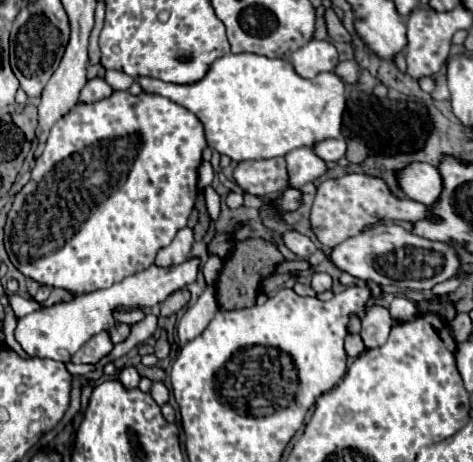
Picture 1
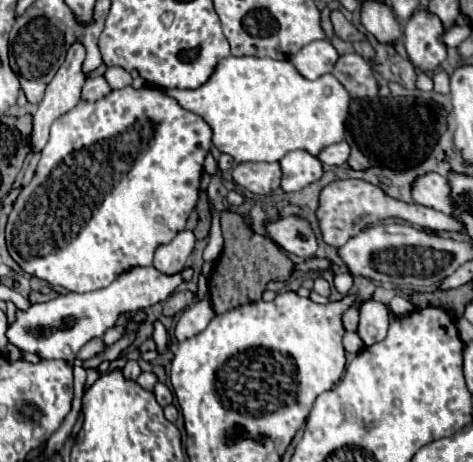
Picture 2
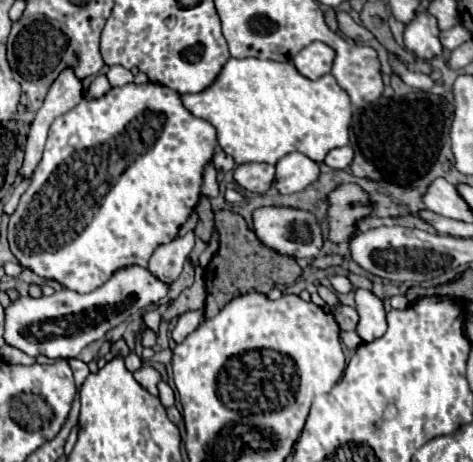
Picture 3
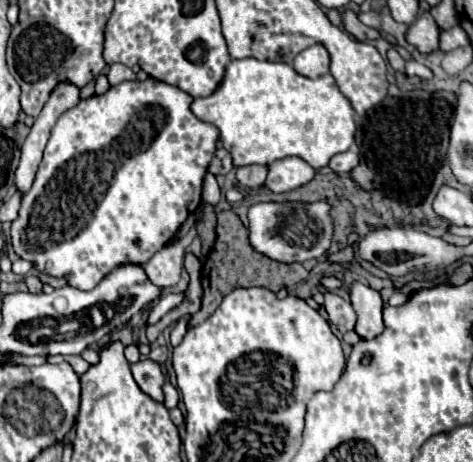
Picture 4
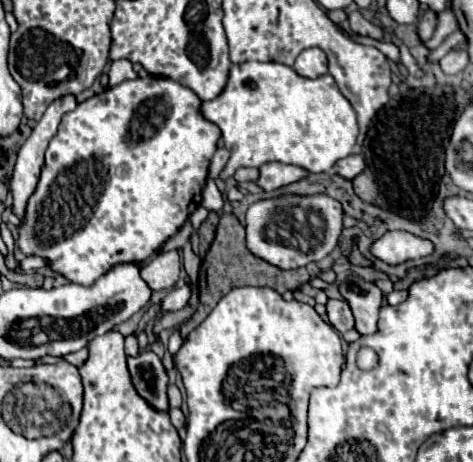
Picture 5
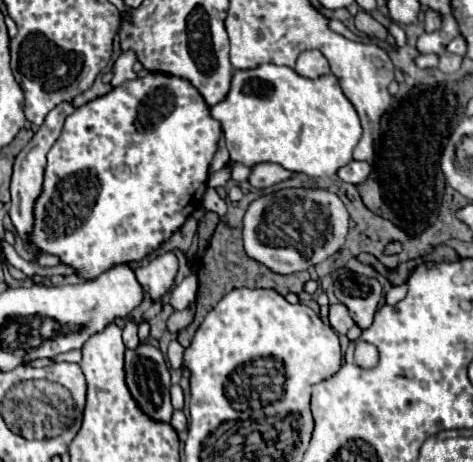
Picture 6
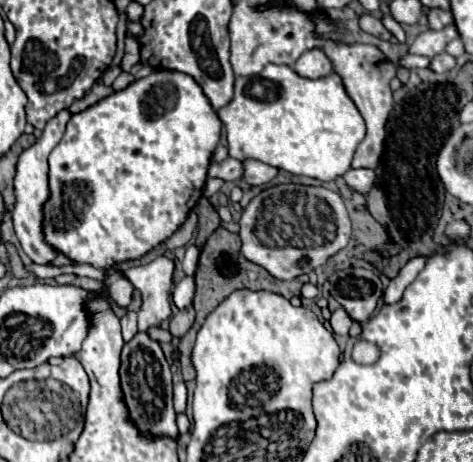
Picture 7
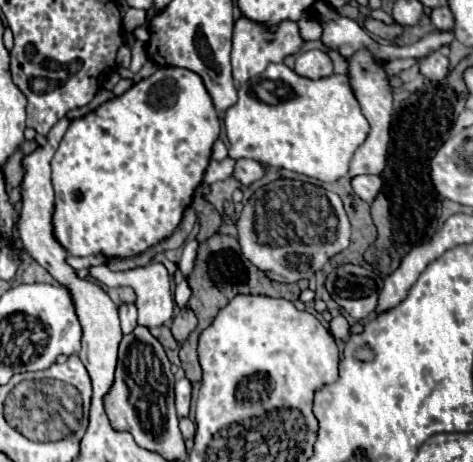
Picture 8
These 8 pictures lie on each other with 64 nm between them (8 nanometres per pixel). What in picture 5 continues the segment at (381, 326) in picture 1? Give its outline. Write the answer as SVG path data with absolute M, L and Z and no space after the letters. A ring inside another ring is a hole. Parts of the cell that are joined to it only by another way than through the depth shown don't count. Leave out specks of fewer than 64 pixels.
M348 276L340 284L340 294L350 304L356 318L356 330L362 336L374 334L378 330L378 312L382 304L382 292L376 284Z

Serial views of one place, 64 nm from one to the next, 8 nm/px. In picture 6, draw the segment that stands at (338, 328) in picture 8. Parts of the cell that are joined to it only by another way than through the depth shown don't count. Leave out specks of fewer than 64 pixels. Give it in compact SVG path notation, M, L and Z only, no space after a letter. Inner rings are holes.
M332 304L330 306L330 326L338 332L338 334L346 334L352 326L354 326L354 320L352 320L352 316L350 316L350 312L348 312L348 308L344 306L344 304Z

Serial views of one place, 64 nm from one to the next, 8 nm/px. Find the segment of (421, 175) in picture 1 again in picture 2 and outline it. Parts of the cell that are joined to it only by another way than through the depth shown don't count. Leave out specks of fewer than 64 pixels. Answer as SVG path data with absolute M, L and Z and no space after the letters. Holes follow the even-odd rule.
M426 172L412 182L412 198L416 204L440 210L444 214L452 212L452 202L448 200L448 180L436 172Z

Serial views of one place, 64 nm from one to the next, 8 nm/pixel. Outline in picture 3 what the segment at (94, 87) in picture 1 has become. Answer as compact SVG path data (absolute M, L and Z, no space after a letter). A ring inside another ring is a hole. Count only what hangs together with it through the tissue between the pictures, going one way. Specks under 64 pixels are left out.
M98 74L98 76L90 82L90 86L86 88L84 98L88 98L88 100L92 100L92 98L100 98L100 96L104 96L110 88L112 88L112 86L110 86L110 82L106 80L106 76L104 76L104 74Z

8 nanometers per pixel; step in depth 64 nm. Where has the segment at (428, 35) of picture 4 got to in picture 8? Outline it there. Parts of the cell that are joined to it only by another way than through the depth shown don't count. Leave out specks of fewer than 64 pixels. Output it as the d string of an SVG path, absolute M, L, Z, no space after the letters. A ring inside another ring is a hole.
M448 6L434 8L432 14L430 14L430 18L432 18L432 24L436 26L436 30L450 30L454 26L454 16L452 16L452 12L450 12Z

